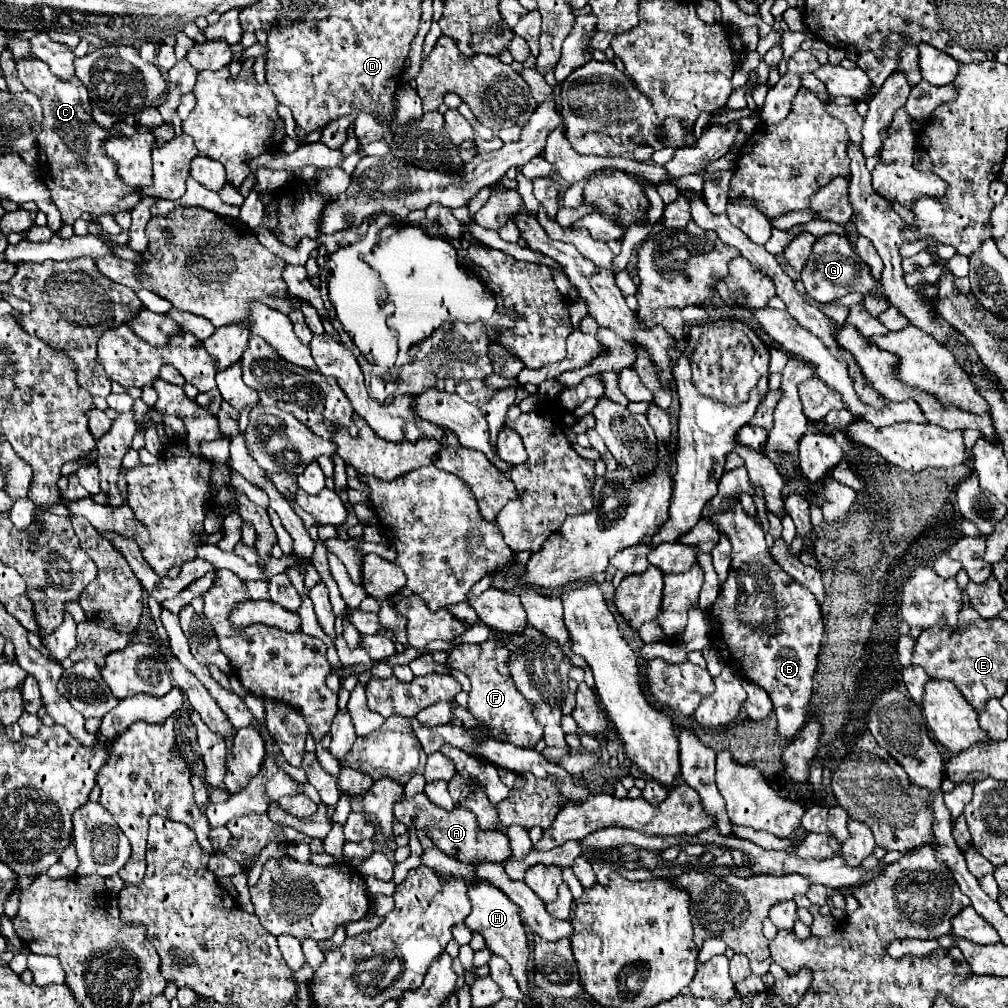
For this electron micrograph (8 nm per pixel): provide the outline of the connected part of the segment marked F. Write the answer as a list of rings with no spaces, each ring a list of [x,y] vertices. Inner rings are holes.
[[[489,638],[481,644],[459,644],[451,654],[447,664],[455,670],[461,670],[471,680],[469,690],[469,710],[475,718],[481,718],[489,724],[485,728],[491,736],[497,740],[509,740],[515,746],[531,748],[537,740],[541,740],[543,728],[535,722],[531,716],[531,704],[517,692],[507,668],[507,650],[501,648],[501,644],[495,638]]]

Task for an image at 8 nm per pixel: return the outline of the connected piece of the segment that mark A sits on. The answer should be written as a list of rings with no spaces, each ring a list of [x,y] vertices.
[[[424,793],[415,794],[413,798],[403,798],[403,802],[395,804],[394,816],[405,826],[415,828],[429,828],[429,838],[435,842],[437,848],[441,848],[447,856],[457,858],[461,862],[479,864],[479,862],[503,862],[507,856],[511,856],[511,840],[501,830],[481,830],[475,822],[475,814],[457,806],[453,812],[447,812],[439,806],[435,806]]]

